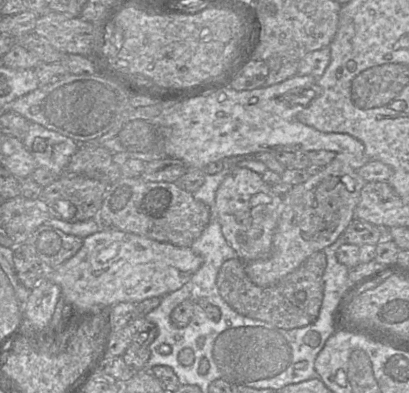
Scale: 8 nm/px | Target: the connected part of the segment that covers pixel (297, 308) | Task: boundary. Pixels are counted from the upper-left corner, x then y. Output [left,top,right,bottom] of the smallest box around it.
[217,251,326,329]

